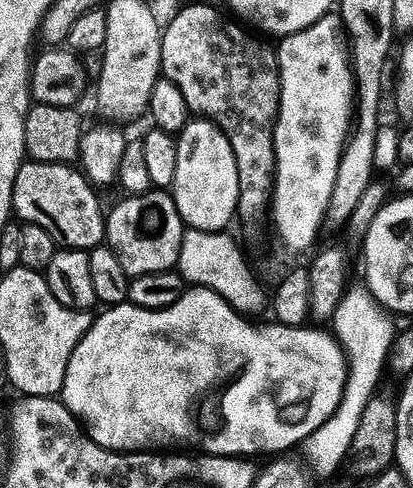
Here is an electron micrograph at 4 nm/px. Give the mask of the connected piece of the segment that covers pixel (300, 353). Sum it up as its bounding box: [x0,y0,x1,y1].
[60,287,349,457]

